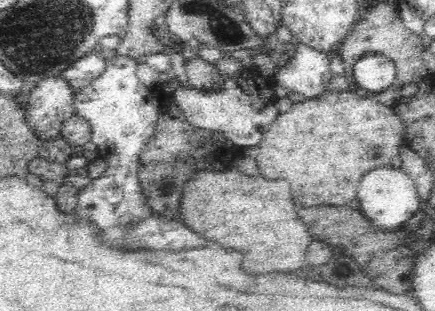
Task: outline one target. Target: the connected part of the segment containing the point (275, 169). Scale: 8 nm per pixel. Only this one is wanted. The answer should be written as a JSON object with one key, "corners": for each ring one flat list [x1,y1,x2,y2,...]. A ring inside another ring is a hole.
{"corners":[[327,90,318,97,306,98,303,102,295,102,291,109,284,114,280,114,264,132,261,142,257,145,257,164,261,170,261,176,267,180,289,180,291,182,291,194,293,194,293,202,301,204,301,206,319,206,319,204,331,204,331,206,346,205,347,200,355,198,357,192,357,184,363,178,365,172,373,170,373,168,381,168,381,166,389,166,391,158,399,155,399,151,405,142,405,125,401,117,395,114,389,106,381,104,377,101,357,96,354,92,346,91,330,91]]}

